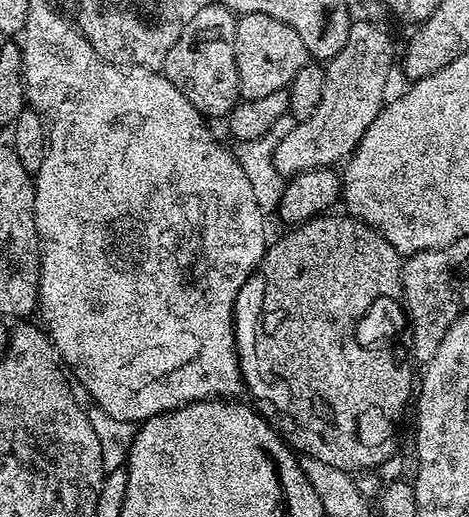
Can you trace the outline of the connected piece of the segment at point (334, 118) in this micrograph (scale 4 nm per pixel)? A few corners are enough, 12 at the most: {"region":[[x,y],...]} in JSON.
{"region":[[351,21],[308,120],[274,145],[278,174],[333,167],[382,111],[394,42]]}

